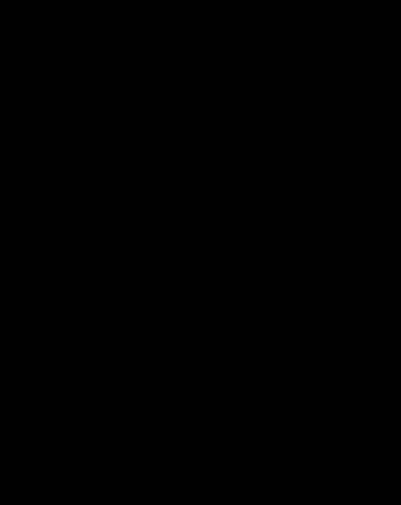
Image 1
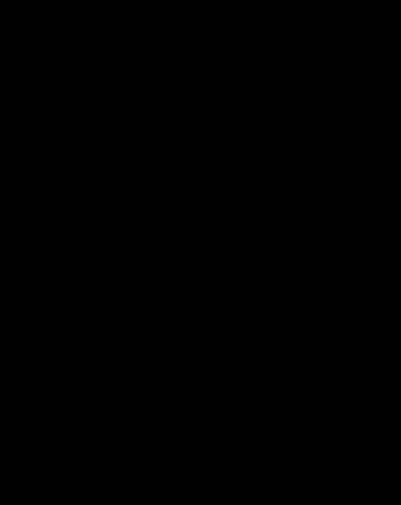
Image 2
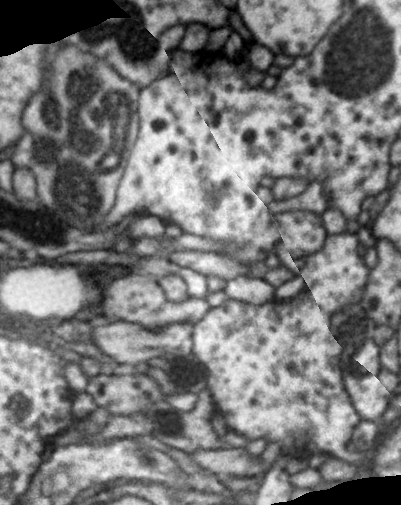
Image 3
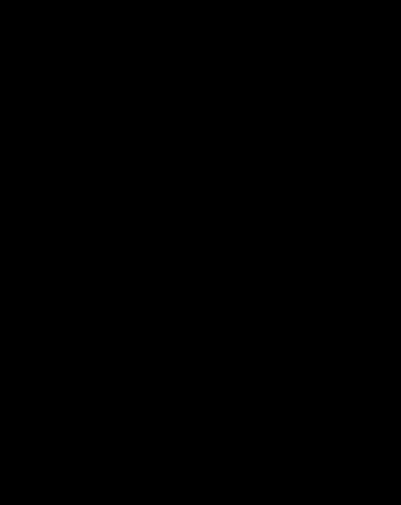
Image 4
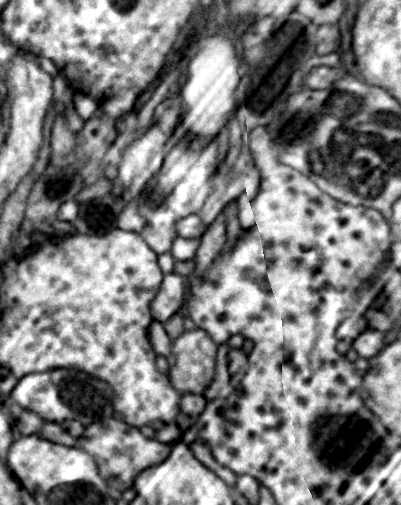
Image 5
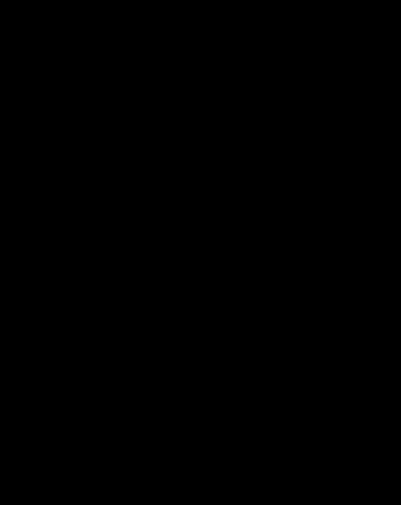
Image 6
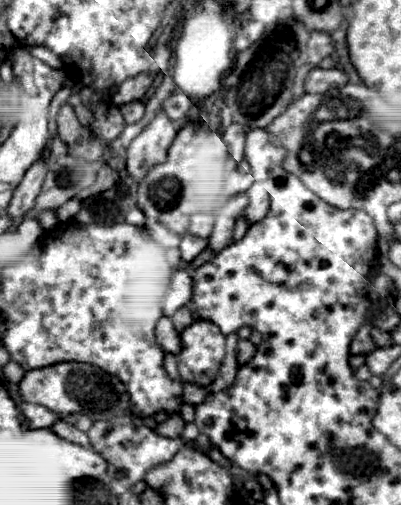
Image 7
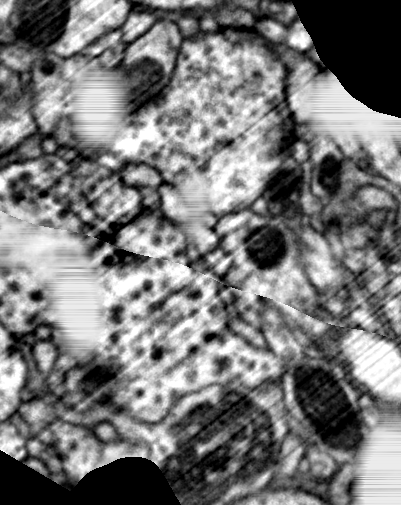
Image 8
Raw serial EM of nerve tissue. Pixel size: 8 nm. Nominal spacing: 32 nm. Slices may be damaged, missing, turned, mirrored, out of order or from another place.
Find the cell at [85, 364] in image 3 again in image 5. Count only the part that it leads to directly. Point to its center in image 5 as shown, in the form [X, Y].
[125, 123]

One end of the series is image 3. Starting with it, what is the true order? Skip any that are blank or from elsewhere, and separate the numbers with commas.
3, 5, 7, 8

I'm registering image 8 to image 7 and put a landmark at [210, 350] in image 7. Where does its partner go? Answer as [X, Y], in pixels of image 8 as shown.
[107, 204]

